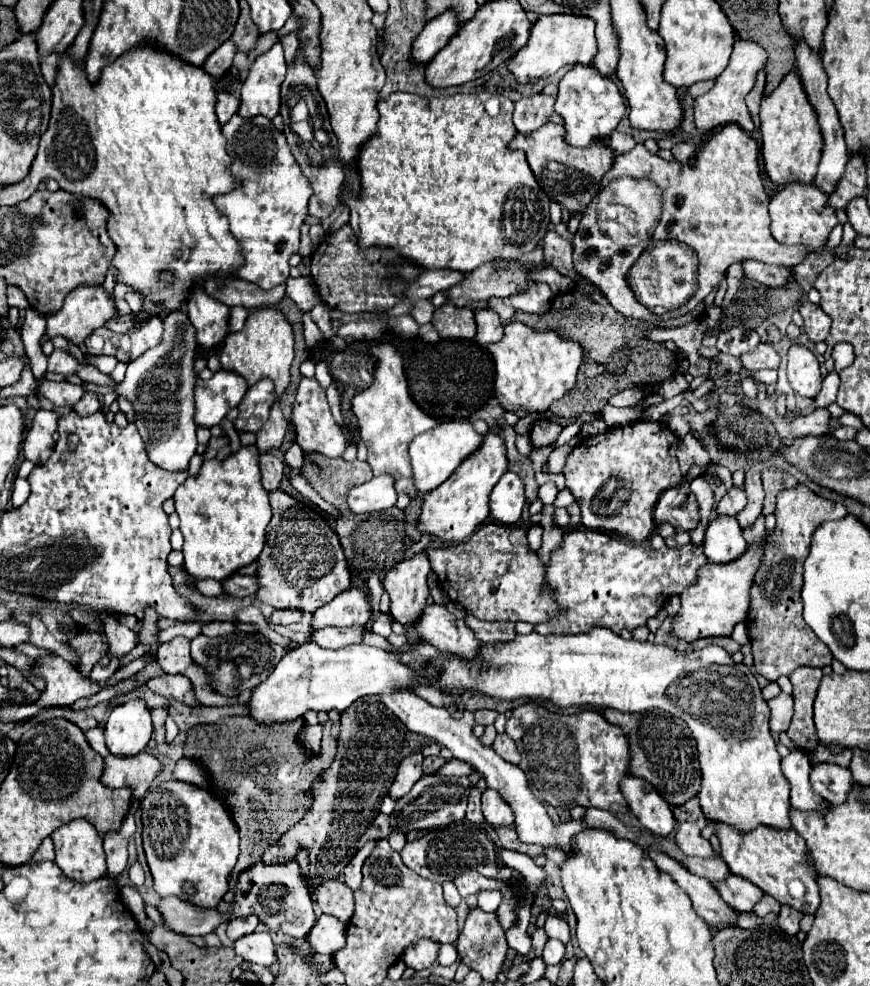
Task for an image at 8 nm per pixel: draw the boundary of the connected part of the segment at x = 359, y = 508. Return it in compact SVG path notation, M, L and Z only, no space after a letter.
M382 474L378 478L372 478L360 486L354 486L348 492L348 508L354 514L370 514L370 512L382 512L396 504L396 488L394 488L394 476Z

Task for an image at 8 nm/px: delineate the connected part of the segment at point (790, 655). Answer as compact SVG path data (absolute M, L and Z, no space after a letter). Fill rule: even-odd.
M798 484L778 494L776 534L770 538L762 568L756 572L752 588L750 616L746 620L754 658L754 668L768 680L790 676L798 666L828 666L834 658L802 618L802 564L808 558L810 536L826 520L846 516L846 506L814 494L808 486Z

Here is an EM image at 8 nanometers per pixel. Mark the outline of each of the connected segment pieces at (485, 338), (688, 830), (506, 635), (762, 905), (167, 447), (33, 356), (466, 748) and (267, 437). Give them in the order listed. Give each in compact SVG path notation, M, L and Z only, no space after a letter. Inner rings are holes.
M476 310L474 316L476 316L476 326L478 326L478 332L476 332L478 344L488 346L488 344L502 340L504 324L500 322L500 318L494 310Z
M680 824L676 832L676 840L680 850L686 856L700 856L700 858L716 858L716 852L708 840L700 836L700 830L694 824Z
M464 616L466 626L476 634L482 642L498 642L498 640L512 640L514 638L514 624L512 622L482 622L474 616Z
M764 895L763 898L754 906L753 912L760 918L765 917L769 913L779 914L781 904L769 895Z
M170 312L164 318L162 342L132 360L128 364L126 378L116 386L116 392L134 406L134 424L146 444L150 460L172 472L186 470L198 448L194 422L194 386L198 380L194 362L198 350L200 346L196 342L196 328L192 322L182 312Z
M26 308L20 334L22 334L26 354L28 354L28 360L32 364L32 372L36 378L40 378L46 372L46 356L42 354L42 348L40 348L44 340L44 332L46 332L46 316L36 312L34 308Z
M396 692L394 696L380 696L382 702L386 704L388 710L392 710L404 724L408 730L416 732L416 734L422 734L426 738L432 738L436 740L438 744L446 746L454 758L458 760L464 760L468 764L472 764L478 772L484 774L486 782L490 788L498 788L498 792L502 792L502 796L506 796L506 802L514 808L514 816L516 816L516 830L518 830L518 838L522 842L528 842L528 844L540 844L540 846L558 846L562 848L564 852L570 852L572 850L572 836L578 834L580 830L584 830L586 826L580 824L578 820L570 820L566 824L552 824L546 808L542 802L538 802L534 798L534 794L530 792L528 788L528 780L524 776L524 772L502 760L494 750L492 746L482 746L478 742L478 738L472 734L472 728L474 728L474 716L470 712L464 712L464 716L460 720L452 718L446 710L442 708L434 708L432 704L428 704L424 698L416 696L414 692Z
M276 402L276 404L272 406L272 410L270 410L268 422L264 424L264 436L260 436L262 430L260 430L258 436L256 436L258 450L260 450L260 452L266 452L266 450L272 448L272 446L282 446L286 430L288 430L288 420L284 418L284 414L280 412L280 406L278 406L278 402Z

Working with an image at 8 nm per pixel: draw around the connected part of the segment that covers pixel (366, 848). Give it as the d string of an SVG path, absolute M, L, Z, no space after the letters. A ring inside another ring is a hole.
M368 840L368 842L356 852L356 856L350 860L350 864L344 868L344 880L346 880L346 884L348 884L352 890L356 890L356 888L360 886L360 882L362 882L362 864L364 864L364 860L370 856L370 852L374 850L376 844L378 844L378 840Z

